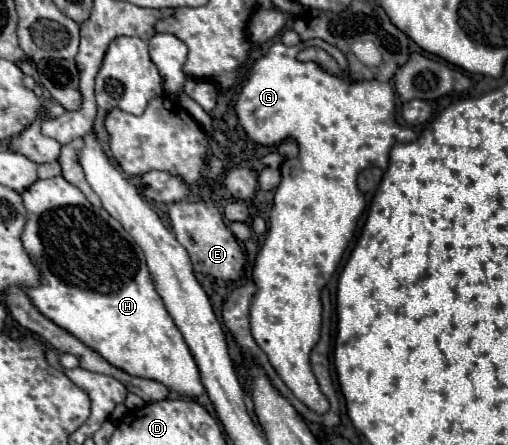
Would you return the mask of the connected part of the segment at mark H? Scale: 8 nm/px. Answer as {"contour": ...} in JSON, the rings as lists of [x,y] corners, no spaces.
{"contour":[[[62,175],[32,183],[32,187],[22,191],[22,203],[26,209],[26,223],[20,241],[40,271],[40,285],[24,287],[32,305],[52,323],[92,347],[114,367],[136,377],[154,379],[180,395],[202,395],[204,385],[200,383],[194,357],[154,287],[142,249],[128,231],[124,231],[124,227],[110,217],[106,209],[92,207],[82,191],[70,185]]]}

